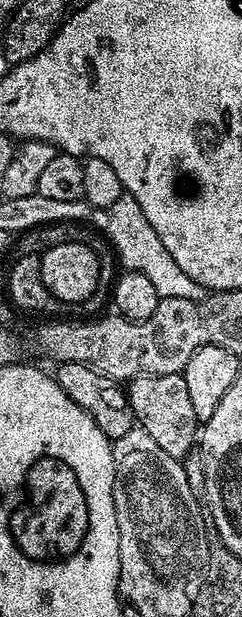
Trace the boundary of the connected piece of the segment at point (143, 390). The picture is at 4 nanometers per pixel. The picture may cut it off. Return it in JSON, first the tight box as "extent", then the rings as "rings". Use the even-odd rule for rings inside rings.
{"extent":[126,373,198,460],"rings":[[[183,373],[151,374],[133,378],[127,383],[126,393],[138,426],[150,434],[158,448],[166,452],[166,456],[184,460],[191,450],[193,453],[198,442],[198,423],[190,404],[190,391],[186,388]]]}

